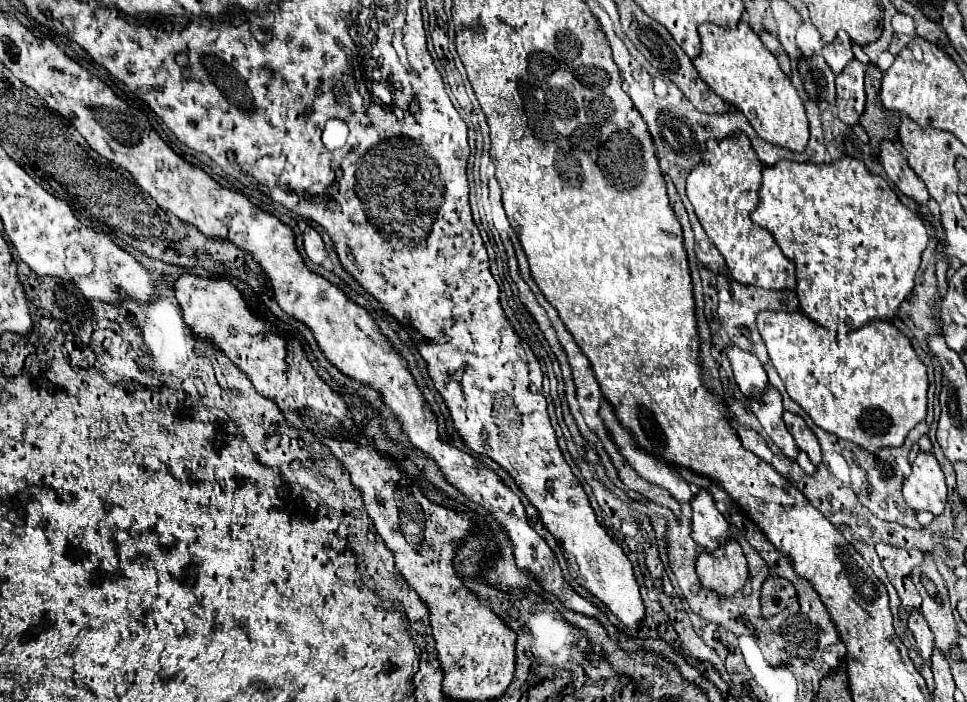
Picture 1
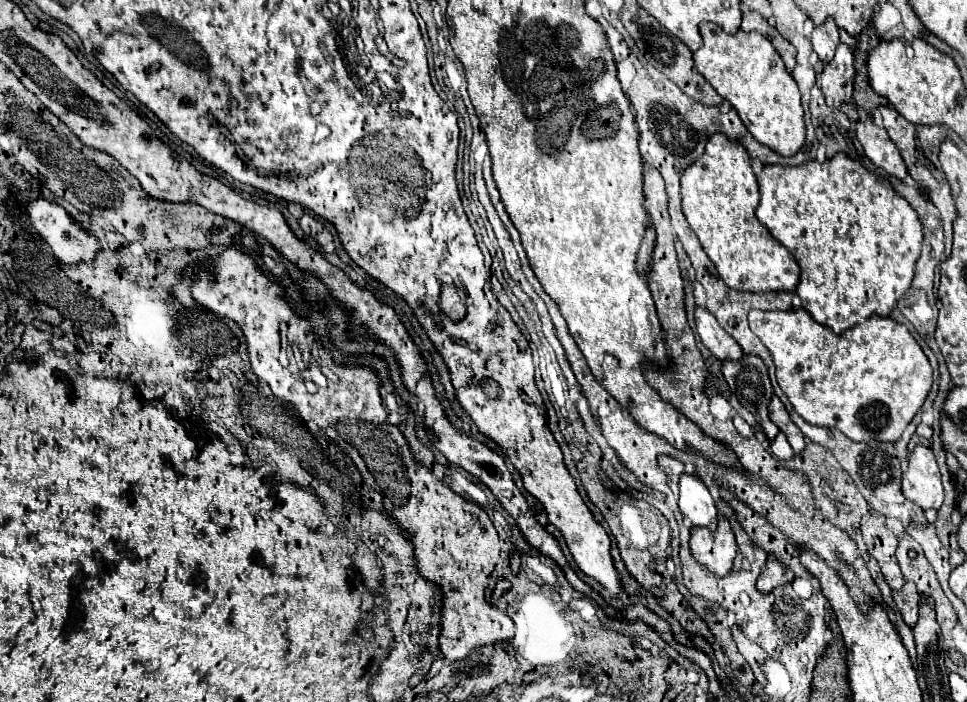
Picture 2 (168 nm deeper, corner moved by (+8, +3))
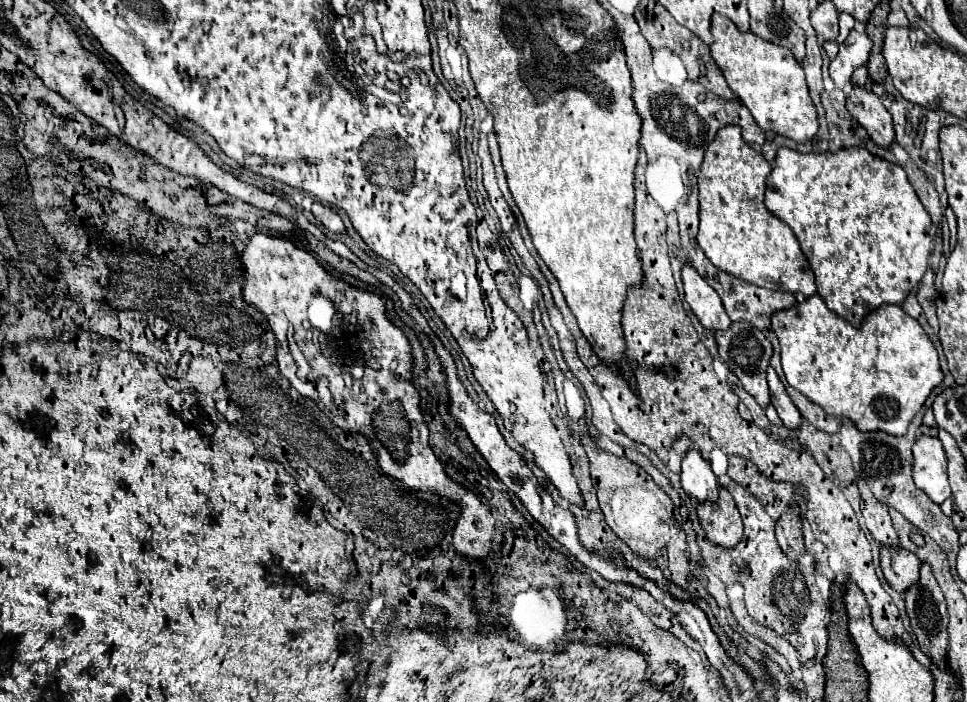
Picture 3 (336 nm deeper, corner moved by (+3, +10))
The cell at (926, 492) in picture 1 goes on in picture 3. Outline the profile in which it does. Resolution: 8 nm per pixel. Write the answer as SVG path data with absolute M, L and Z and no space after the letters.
M921 435L913 445L913 481L935 503L943 503L951 497L947 481L947 457L943 445L933 435Z

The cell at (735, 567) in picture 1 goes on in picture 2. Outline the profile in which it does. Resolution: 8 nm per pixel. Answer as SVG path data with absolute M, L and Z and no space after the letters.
M724 516L718 518L716 532L706 528L692 528L690 536L692 556L714 576L724 578L734 564L736 556L736 538Z

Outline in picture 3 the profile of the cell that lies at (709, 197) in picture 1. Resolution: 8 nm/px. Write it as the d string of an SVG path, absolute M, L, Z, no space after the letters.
M725 125L719 135L711 141L707 147L701 175L699 175L699 233L697 243L707 255L707 259L719 267L725 273L731 273L739 279L745 279L749 283L767 287L767 289L779 289L789 293L803 293L805 297L811 297L815 287L813 271L799 247L799 241L791 227L787 223L779 221L771 211L767 211L763 197L765 197L765 179L771 173L769 161L757 153L751 145L747 145L741 137L741 127L737 125Z

